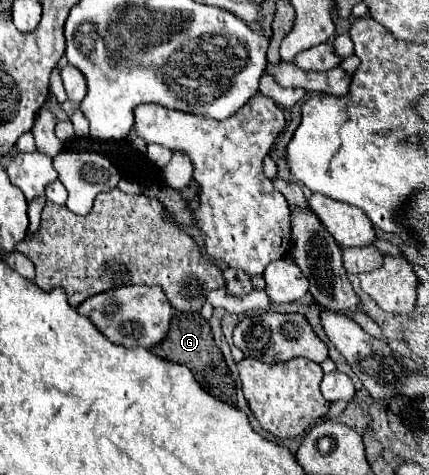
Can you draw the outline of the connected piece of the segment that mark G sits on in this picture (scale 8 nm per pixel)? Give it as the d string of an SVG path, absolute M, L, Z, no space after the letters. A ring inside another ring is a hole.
M175 313L167 337L159 345L155 345L151 351L155 355L167 359L167 361L175 361L175 363L181 363L181 365L189 367L191 373L195 375L197 383L209 395L217 397L219 401L231 403L231 405L237 403L237 397L235 397L235 381L231 377L231 371L229 371L229 367L227 367L227 363L225 363L219 347L213 343L213 335L211 335L209 323L199 313L181 313L181 315Z

